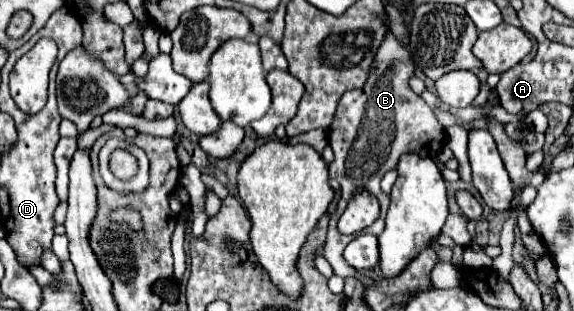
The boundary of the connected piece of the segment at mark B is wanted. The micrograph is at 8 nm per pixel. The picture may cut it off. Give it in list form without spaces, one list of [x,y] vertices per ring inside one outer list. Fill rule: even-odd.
[[[388,32],[386,40],[382,42],[382,46],[376,54],[376,60],[372,64],[366,84],[360,90],[344,92],[344,96],[340,98],[334,122],[328,130],[328,144],[334,150],[334,162],[328,166],[328,170],[330,170],[330,178],[338,180],[342,198],[338,200],[338,210],[330,218],[328,238],[324,244],[324,258],[332,264],[336,276],[342,276],[342,278],[352,276],[366,288],[371,286],[374,281],[359,273],[358,270],[350,268],[346,264],[346,260],[342,258],[342,252],[344,252],[348,240],[352,240],[352,236],[342,236],[336,228],[336,222],[338,222],[340,214],[344,212],[348,198],[352,196],[354,190],[362,190],[362,188],[368,188],[372,194],[378,196],[380,206],[382,206],[380,218],[368,228],[370,234],[378,236],[384,230],[384,218],[386,218],[386,210],[390,204],[390,196],[386,196],[380,190],[382,176],[388,170],[396,168],[402,154],[414,152],[418,156],[432,156],[432,144],[434,144],[434,156],[436,156],[438,148],[442,148],[442,144],[444,144],[442,124],[436,120],[432,108],[418,94],[414,94],[408,84],[408,80],[412,76],[414,76],[414,64],[412,64],[408,48],[402,46],[400,42],[396,42],[394,34]]]

